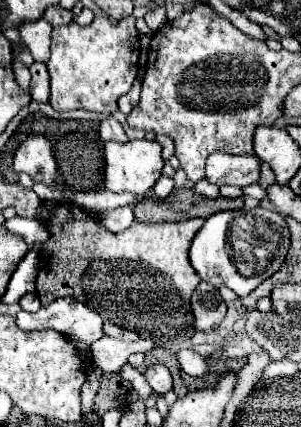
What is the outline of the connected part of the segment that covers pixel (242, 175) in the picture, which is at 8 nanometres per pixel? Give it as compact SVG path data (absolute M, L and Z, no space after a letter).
M226 152L210 154L206 160L206 180L222 186L250 186L260 178L260 160L256 154L246 156L230 156Z

